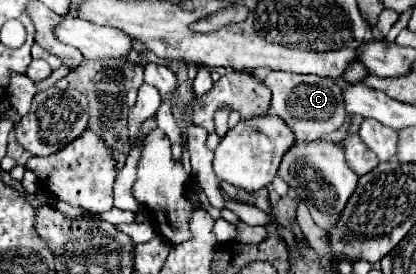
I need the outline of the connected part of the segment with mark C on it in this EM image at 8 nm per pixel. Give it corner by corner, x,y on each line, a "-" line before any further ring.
270,72
264,84
268,84
268,88
272,90
270,112
280,116
292,128
296,140
316,140
326,134
332,134
348,118
348,112
344,108
342,86
336,84
332,78
324,78
316,74

